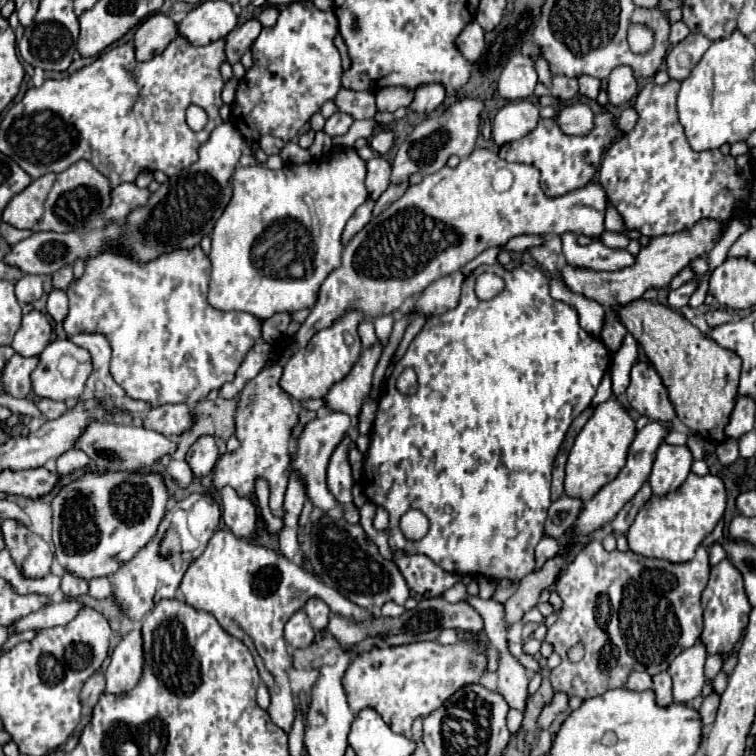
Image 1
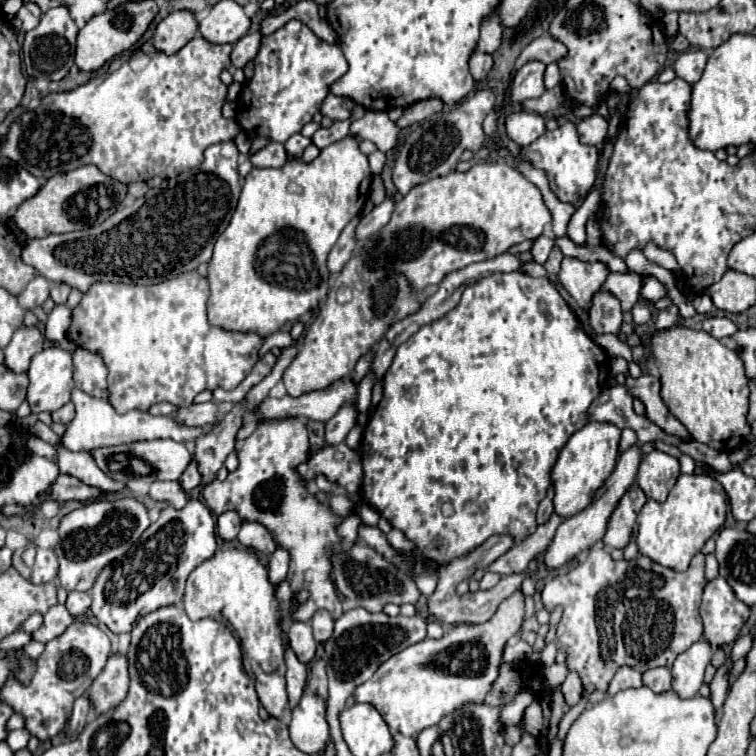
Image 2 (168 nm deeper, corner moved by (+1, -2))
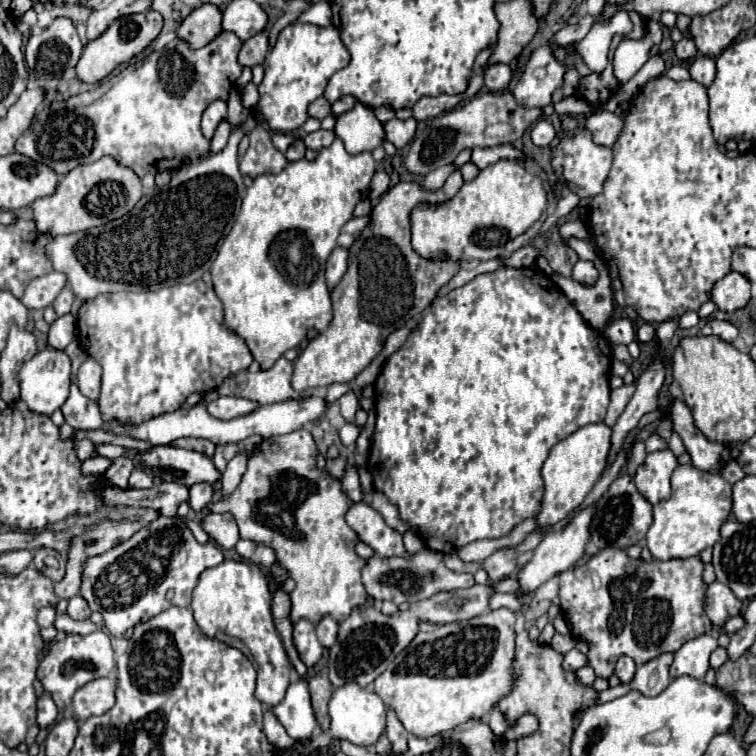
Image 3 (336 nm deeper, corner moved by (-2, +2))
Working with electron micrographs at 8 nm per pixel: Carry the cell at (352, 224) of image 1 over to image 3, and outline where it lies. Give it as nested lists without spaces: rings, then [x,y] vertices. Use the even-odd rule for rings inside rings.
[[[335,248],[329,256],[329,260],[327,260],[327,272],[325,272],[329,290],[335,288],[335,284],[341,280],[345,270],[347,270],[347,250],[345,248]]]

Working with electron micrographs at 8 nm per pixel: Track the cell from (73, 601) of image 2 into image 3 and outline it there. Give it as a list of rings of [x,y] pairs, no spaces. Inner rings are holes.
[[[73,596],[73,598],[69,600],[67,614],[69,614],[71,620],[89,620],[91,610],[89,610],[89,606],[85,604],[85,600],[83,600],[81,596]]]

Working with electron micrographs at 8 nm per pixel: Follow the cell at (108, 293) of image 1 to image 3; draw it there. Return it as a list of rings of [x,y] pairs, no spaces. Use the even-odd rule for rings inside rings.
[[[197,280],[193,284],[177,284],[177,286],[169,286],[169,288],[161,288],[157,292],[115,292],[115,294],[101,294],[95,300],[87,300],[83,302],[83,306],[79,308],[77,314],[77,330],[79,330],[79,342],[83,346],[83,350],[93,356],[101,368],[103,368],[103,380],[101,380],[101,396],[99,396],[99,408],[103,414],[103,420],[121,420],[121,424],[141,424],[141,420],[151,420],[153,416],[161,416],[165,412],[175,412],[179,408],[179,404],[183,404],[187,400],[187,396],[199,392],[209,392],[213,388],[217,388],[223,378],[227,378],[229,374],[235,374],[239,370],[247,370],[249,364],[253,362],[253,356],[247,348],[247,344],[241,340],[241,336],[237,336],[235,332],[231,332],[225,326],[225,316],[223,316],[223,304],[217,298],[213,288],[207,288],[203,280]]]

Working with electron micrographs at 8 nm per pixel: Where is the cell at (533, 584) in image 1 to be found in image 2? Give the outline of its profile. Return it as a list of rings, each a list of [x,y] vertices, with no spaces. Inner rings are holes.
[[[518,590],[498,606],[496,614],[488,622],[454,626],[444,634],[444,638],[426,638],[382,662],[374,676],[354,690],[354,700],[372,704],[392,732],[416,736],[466,702],[484,700],[498,676],[502,648],[510,636],[518,634],[522,620],[524,594]]]

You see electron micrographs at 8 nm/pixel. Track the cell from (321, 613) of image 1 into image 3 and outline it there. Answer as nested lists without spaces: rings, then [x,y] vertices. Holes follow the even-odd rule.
[[[325,616],[319,624],[317,624],[317,638],[321,642],[323,648],[331,648],[337,642],[337,622],[329,616]]]

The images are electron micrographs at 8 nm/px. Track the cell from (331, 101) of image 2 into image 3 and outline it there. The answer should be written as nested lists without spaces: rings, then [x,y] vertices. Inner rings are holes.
[[[323,96],[317,98],[313,104],[309,104],[309,116],[311,118],[323,120],[327,114],[331,114],[331,106],[329,106],[329,102]]]

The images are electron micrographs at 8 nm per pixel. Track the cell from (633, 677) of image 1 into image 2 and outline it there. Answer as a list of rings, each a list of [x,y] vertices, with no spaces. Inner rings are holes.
[[[622,666],[622,668],[616,672],[616,676],[612,678],[608,692],[610,692],[610,694],[616,694],[616,692],[620,692],[620,690],[640,688],[640,686],[642,686],[642,674],[636,672],[634,668],[630,668],[630,666]]]

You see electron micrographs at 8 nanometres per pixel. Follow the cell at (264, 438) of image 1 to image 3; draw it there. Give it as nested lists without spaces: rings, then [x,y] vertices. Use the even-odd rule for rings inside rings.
[[[301,428],[285,436],[275,436],[263,440],[249,458],[247,472],[241,478],[237,490],[217,504],[209,504],[211,512],[229,512],[237,520],[241,538],[265,544],[275,550],[277,564],[287,570],[287,574],[295,580],[295,590],[289,592],[291,612],[289,620],[297,622],[307,618],[313,624],[319,624],[323,616],[331,616],[339,624],[349,618],[349,614],[367,602],[367,592],[361,584],[361,568],[365,568],[365,560],[357,556],[355,546],[359,542],[353,528],[347,526],[345,514],[351,506],[351,500],[341,490],[341,482],[333,482],[333,478],[319,470],[315,464],[317,446],[309,430]]]

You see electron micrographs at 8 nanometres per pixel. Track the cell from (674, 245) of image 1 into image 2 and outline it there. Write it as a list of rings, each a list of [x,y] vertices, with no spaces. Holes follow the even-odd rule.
[[[610,272],[610,276],[606,278],[606,282],[602,284],[600,290],[614,294],[620,300],[622,310],[628,312],[640,300],[640,290],[644,286],[644,278],[646,278],[646,274],[640,274],[640,272],[624,272],[624,274]]]

